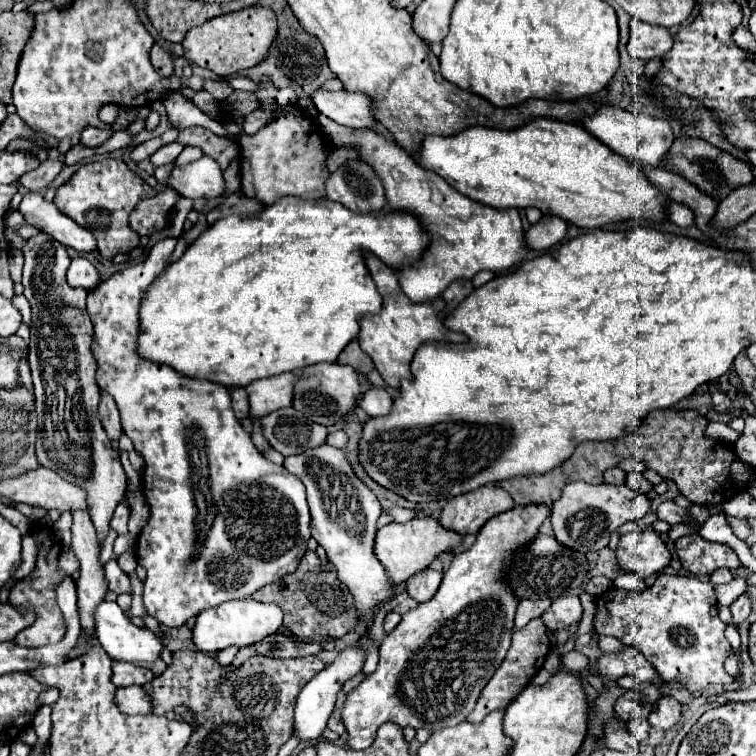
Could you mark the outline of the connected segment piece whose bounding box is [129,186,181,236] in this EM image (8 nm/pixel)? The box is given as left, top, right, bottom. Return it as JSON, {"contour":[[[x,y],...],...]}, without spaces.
{"contour":[[[167,186],[157,196],[141,200],[129,216],[129,226],[139,236],[151,236],[151,234],[163,230],[169,220],[169,210],[175,206],[175,202],[179,198],[181,196],[171,186]]]}

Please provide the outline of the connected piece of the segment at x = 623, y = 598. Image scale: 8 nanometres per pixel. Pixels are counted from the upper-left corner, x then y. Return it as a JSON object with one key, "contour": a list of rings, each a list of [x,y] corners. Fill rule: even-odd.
{"contour":[[[727,568],[715,570],[709,576],[709,582],[681,582],[681,576],[659,574],[655,584],[641,594],[609,588],[595,600],[595,632],[613,636],[623,644],[641,650],[661,680],[673,680],[677,676],[689,678],[691,692],[715,684],[729,684],[733,682],[733,676],[723,670],[723,662],[731,646],[723,636],[725,624],[717,616],[713,592],[713,582],[723,580],[733,580],[733,574]]]}

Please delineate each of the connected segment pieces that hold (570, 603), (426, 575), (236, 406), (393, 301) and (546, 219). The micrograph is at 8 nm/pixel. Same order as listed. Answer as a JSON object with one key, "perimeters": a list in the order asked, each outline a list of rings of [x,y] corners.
{"perimeters":[[[[561,596],[551,604],[551,608],[541,618],[551,632],[557,632],[577,624],[581,620],[581,614],[583,608],[577,596]]],[[[423,570],[423,572],[417,572],[417,576],[411,576],[405,584],[409,596],[415,600],[415,602],[427,602],[435,596],[439,584],[441,584],[441,578],[443,578],[443,572],[437,572],[437,570]]],[[[231,388],[231,400],[233,400],[233,410],[239,420],[249,418],[249,398],[245,388]]],[[[365,254],[367,268],[379,288],[379,294],[383,296],[383,308],[375,316],[365,316],[361,320],[361,332],[359,332],[359,344],[365,354],[371,356],[375,368],[379,370],[381,378],[385,380],[387,386],[399,390],[401,380],[411,380],[413,374],[409,370],[409,362],[415,354],[415,350],[423,342],[433,342],[433,340],[445,340],[449,328],[443,324],[443,320],[437,316],[431,304],[413,304],[409,298],[405,298],[397,274],[393,268],[389,268],[385,262],[381,262],[373,254]]],[[[543,216],[537,224],[533,224],[527,232],[527,246],[533,250],[547,250],[559,244],[567,234],[567,222],[557,216]]]]}

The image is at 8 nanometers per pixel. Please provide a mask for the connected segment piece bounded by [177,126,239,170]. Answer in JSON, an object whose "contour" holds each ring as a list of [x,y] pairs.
{"contour":[[[191,126],[191,128],[181,130],[177,142],[181,142],[183,146],[197,146],[197,148],[201,148],[203,154],[213,158],[213,160],[217,160],[223,170],[239,154],[237,142],[233,142],[231,138],[221,138],[221,136],[213,134],[207,128],[201,128],[201,126]]]}

